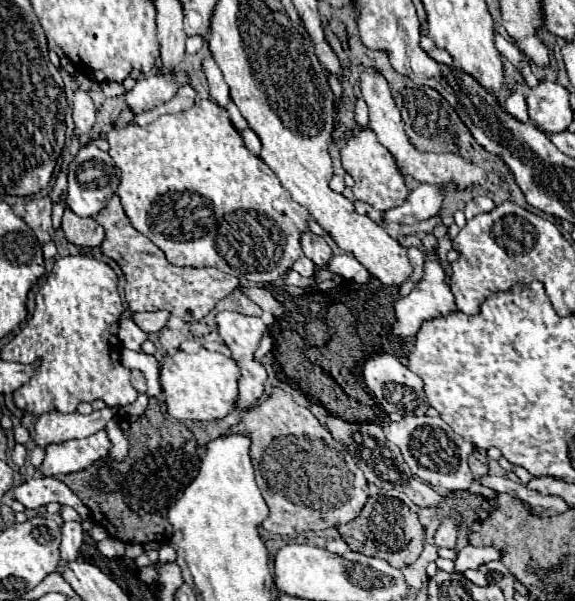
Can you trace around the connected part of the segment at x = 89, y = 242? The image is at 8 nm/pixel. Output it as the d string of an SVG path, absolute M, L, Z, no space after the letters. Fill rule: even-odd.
M66 207L62 217L62 231L64 237L82 247L100 247L104 241L104 229L92 217L78 217Z

